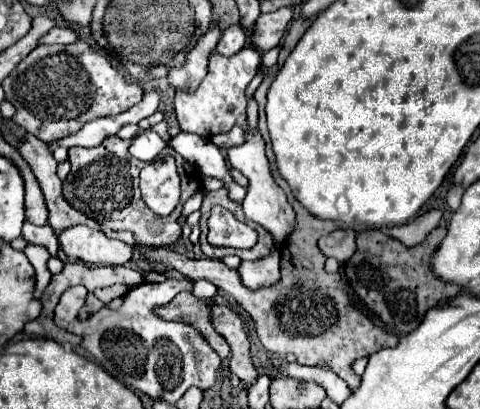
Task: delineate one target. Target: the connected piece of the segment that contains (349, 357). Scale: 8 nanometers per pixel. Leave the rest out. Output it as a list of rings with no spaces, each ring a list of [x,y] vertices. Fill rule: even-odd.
[[[276,64],[268,71],[269,75],[262,81],[254,94],[258,103],[258,130],[263,135],[266,155],[269,157],[275,181],[285,191],[289,203],[293,205],[293,209],[297,213],[297,229],[283,243],[283,275],[281,275],[281,279],[275,285],[251,291],[241,283],[237,269],[227,267],[223,261],[211,261],[211,259],[197,261],[197,259],[189,259],[181,253],[175,253],[171,249],[145,249],[143,255],[147,259],[153,259],[153,261],[159,261],[159,263],[165,263],[165,265],[177,269],[187,279],[195,279],[195,281],[209,279],[213,285],[217,285],[219,289],[223,289],[225,293],[235,297],[235,301],[251,315],[257,337],[267,351],[277,353],[281,357],[287,353],[293,353],[297,357],[297,363],[301,363],[301,365],[315,365],[319,361],[325,361],[331,367],[331,371],[337,373],[349,385],[351,391],[355,391],[359,387],[361,379],[351,371],[353,361],[359,357],[369,357],[383,347],[393,347],[399,337],[395,333],[389,333],[387,329],[375,325],[363,311],[359,311],[353,305],[353,299],[349,297],[339,273],[327,273],[323,269],[327,257],[319,251],[317,241],[319,241],[319,237],[335,231],[337,223],[309,215],[309,211],[297,201],[291,187],[287,185],[287,181],[281,177],[281,173],[277,169],[277,161],[275,161],[275,155],[271,149],[271,139],[267,129],[265,106],[268,89],[279,68]]]

